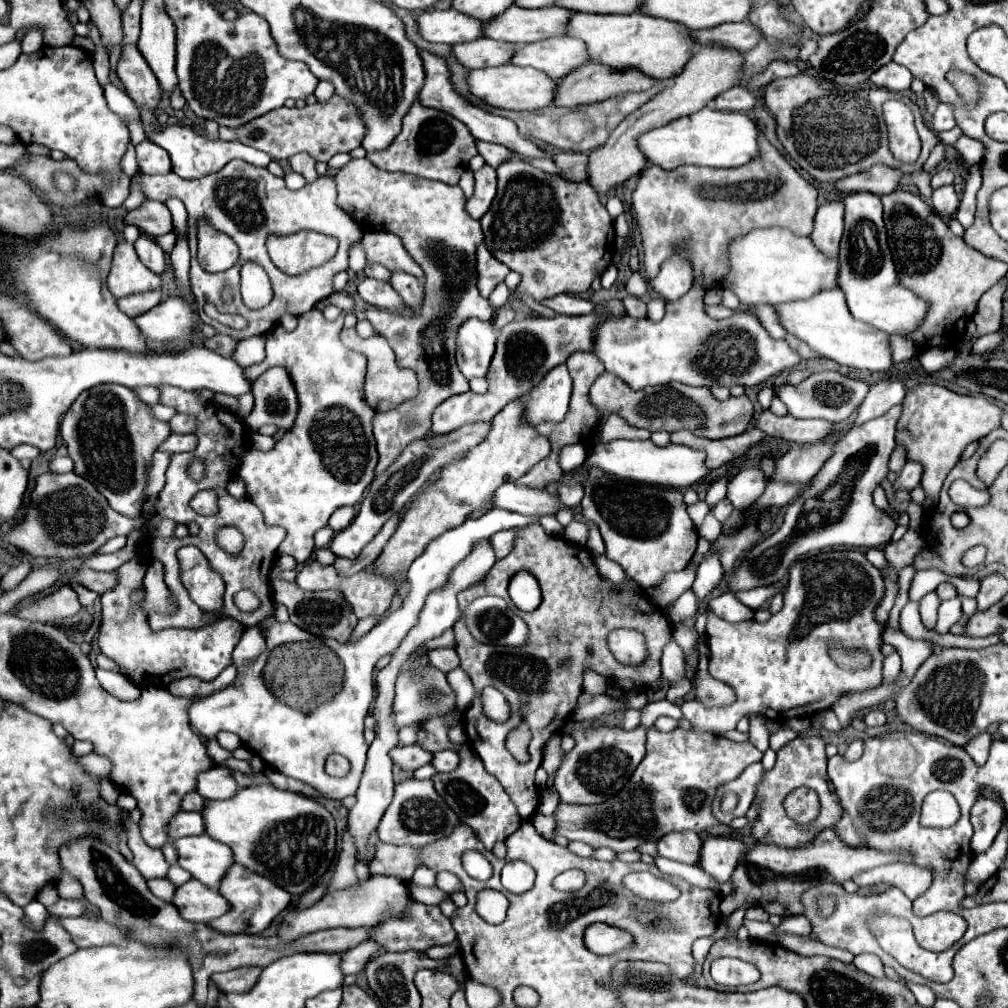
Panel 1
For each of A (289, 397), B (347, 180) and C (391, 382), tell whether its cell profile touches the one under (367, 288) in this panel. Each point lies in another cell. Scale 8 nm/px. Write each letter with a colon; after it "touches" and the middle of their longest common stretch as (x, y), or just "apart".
A: apart
B: touches (386, 309)
C: apart

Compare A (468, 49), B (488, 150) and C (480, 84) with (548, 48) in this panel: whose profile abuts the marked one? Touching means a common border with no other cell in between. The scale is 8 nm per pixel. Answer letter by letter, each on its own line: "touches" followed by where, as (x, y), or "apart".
A: touches (515, 53)
B: apart
C: touches (536, 69)

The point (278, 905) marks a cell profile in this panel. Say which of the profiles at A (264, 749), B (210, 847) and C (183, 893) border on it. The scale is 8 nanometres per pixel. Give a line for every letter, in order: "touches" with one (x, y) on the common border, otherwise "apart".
A: apart
B: touches (225, 875)
C: touches (228, 903)

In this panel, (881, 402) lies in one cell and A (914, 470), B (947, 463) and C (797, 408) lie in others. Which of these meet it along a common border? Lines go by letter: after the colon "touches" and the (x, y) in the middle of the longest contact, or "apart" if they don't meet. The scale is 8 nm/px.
A: apart
B: touches (904, 396)
C: touches (863, 401)

